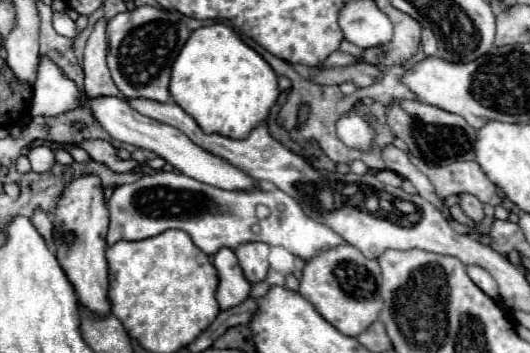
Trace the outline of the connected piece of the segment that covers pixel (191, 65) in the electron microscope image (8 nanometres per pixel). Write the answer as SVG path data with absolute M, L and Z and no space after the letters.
M227 24L201 26L191 32L171 68L169 92L173 100L197 120L205 134L221 134L241 140L249 136L267 116L279 98L277 74L249 48Z

